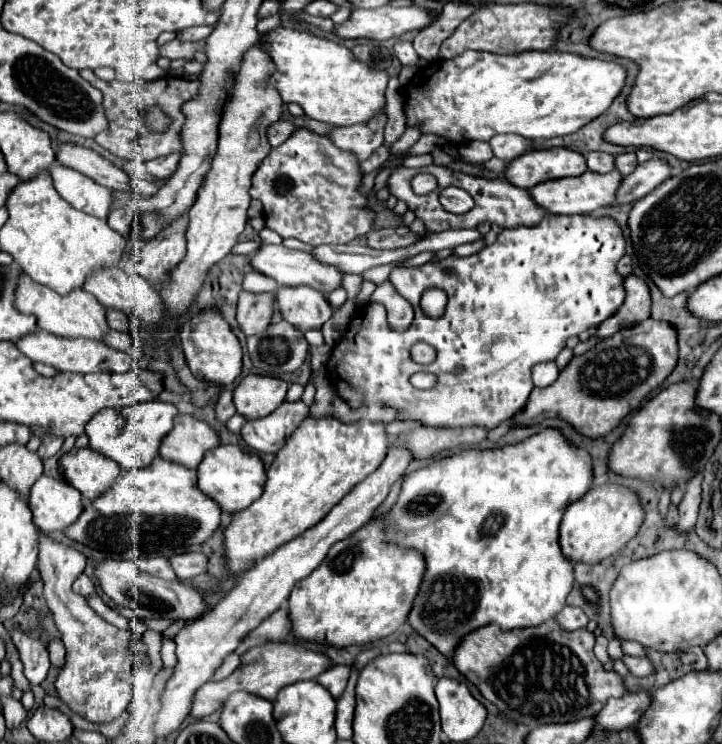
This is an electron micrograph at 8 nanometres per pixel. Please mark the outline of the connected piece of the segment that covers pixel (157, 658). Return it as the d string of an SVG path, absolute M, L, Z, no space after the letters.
M148 629L144 633L144 643L148 649L148 655L152 663L153 674L157 674L163 667L160 650L162 647L162 633Z

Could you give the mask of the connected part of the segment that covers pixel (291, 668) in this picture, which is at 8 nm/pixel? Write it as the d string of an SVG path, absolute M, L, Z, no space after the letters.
M268 641L264 645L248 649L240 657L240 667L230 677L226 677L222 681L208 681L194 695L192 715L194 717L204 717L204 715L214 713L228 699L228 695L232 695L234 691L248 691L252 695L264 697L268 701L274 701L282 687L292 685L296 681L304 681L304 679L316 679L322 671L326 671L330 667L332 667L330 657L326 657L324 653L318 653L318 651L310 651L310 649L302 647L296 641L278 641L278 643L276 641Z

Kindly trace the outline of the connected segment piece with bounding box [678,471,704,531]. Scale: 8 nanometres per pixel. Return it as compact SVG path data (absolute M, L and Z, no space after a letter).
M698 471L698 475L694 475L694 479L690 479L690 483L684 483L686 493L684 493L684 497L678 505L678 513L680 513L678 529L682 529L682 531L694 529L696 515L698 515L698 505L700 505L700 499L702 499L702 489L700 489L702 479L704 479L704 473Z

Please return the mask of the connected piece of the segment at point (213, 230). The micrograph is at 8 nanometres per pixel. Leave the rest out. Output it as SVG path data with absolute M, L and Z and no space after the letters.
M266 33L260 35L254 47L246 51L234 81L228 87L228 99L222 107L222 119L218 123L218 149L216 157L210 163L210 171L206 173L202 187L198 189L198 197L194 205L188 209L188 253L182 263L174 269L174 275L166 287L162 287L160 297L166 303L166 313L186 311L190 303L194 303L206 271L218 263L222 257L230 253L230 249L238 243L238 235L246 227L246 209L250 205L250 181L262 159L270 153L270 143L266 139L266 127L276 123L282 117L282 99L278 99L278 91L270 87L270 75L274 75L274 65L270 63L270 55L262 47Z

